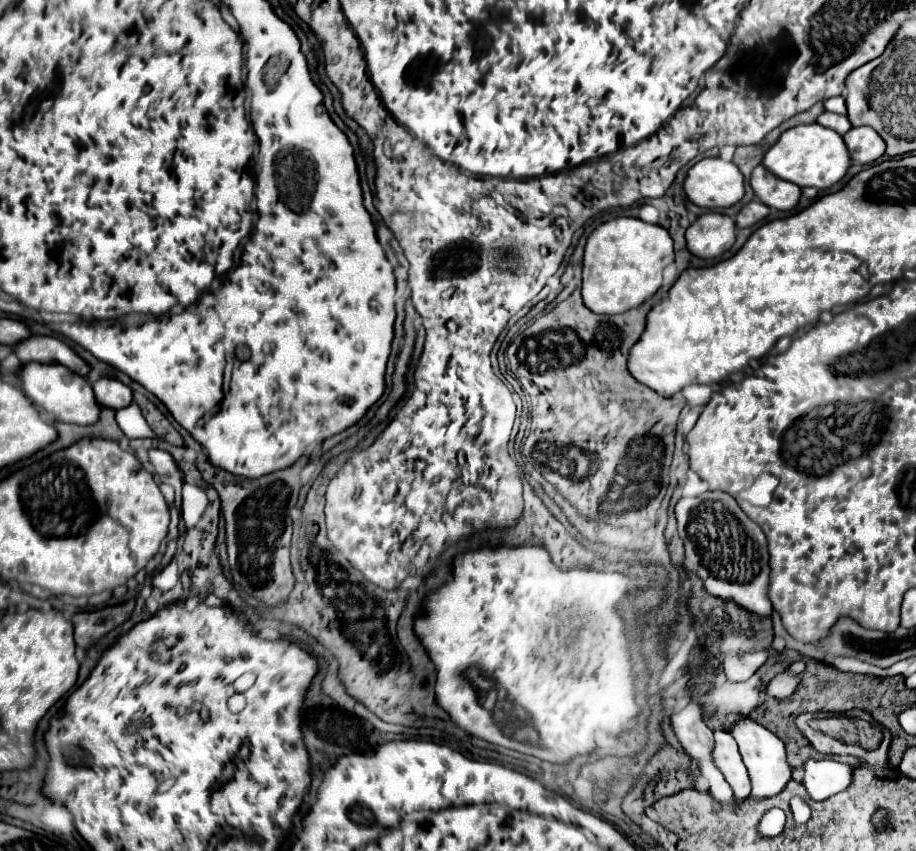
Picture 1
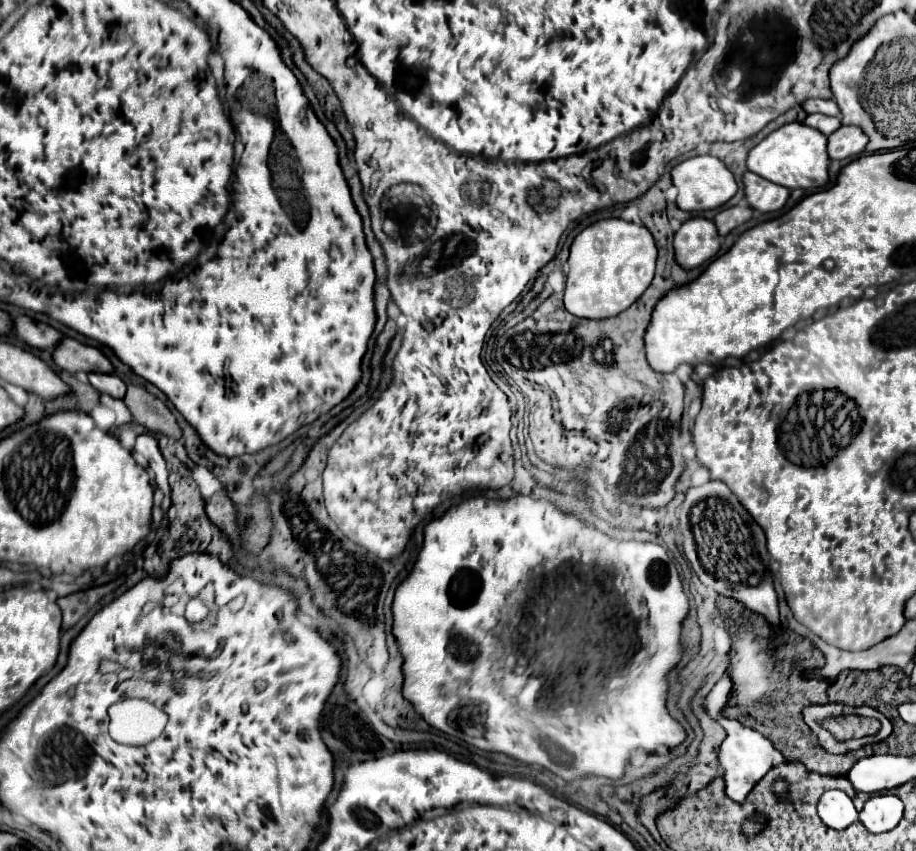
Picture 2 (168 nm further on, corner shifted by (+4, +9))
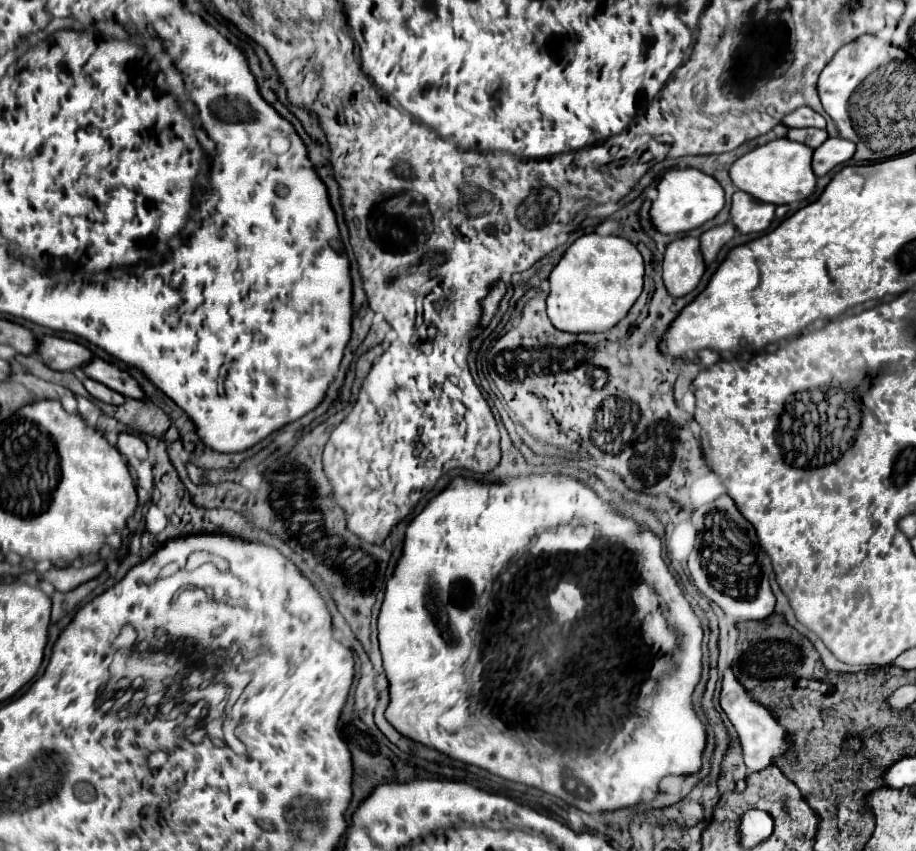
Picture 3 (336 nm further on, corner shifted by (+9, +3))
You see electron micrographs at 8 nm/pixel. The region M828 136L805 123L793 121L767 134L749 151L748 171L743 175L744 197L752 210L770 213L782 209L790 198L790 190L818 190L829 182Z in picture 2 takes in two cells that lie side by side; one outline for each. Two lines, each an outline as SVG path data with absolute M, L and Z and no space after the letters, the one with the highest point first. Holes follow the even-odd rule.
M793 121L767 134L749 151L747 169L789 190L818 190L829 182L828 136L805 123Z
M747 171L742 179L745 186L745 203L752 207L755 213L778 211L790 198L789 189L751 171Z

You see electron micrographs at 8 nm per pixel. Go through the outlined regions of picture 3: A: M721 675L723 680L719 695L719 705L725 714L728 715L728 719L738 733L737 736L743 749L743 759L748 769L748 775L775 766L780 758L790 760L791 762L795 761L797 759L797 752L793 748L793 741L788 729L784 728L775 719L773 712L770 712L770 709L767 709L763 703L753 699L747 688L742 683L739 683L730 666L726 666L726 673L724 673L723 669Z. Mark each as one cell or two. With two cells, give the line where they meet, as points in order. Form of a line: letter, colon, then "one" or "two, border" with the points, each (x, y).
A: one

